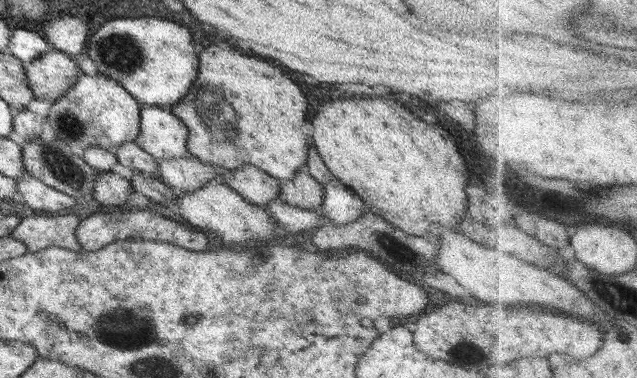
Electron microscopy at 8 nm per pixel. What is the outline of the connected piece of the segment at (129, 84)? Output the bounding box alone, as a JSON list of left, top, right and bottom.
[87,17,197,106]

